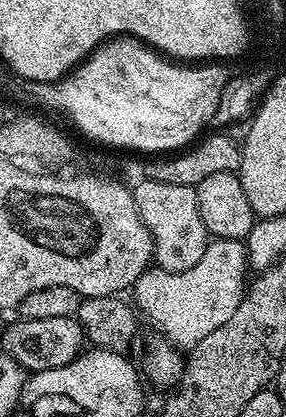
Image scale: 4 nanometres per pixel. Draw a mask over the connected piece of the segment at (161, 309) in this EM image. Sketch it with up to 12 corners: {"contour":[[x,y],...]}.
{"contour":[[215,238],[184,272],[152,267],[133,304],[191,349],[244,300],[245,244]]}

